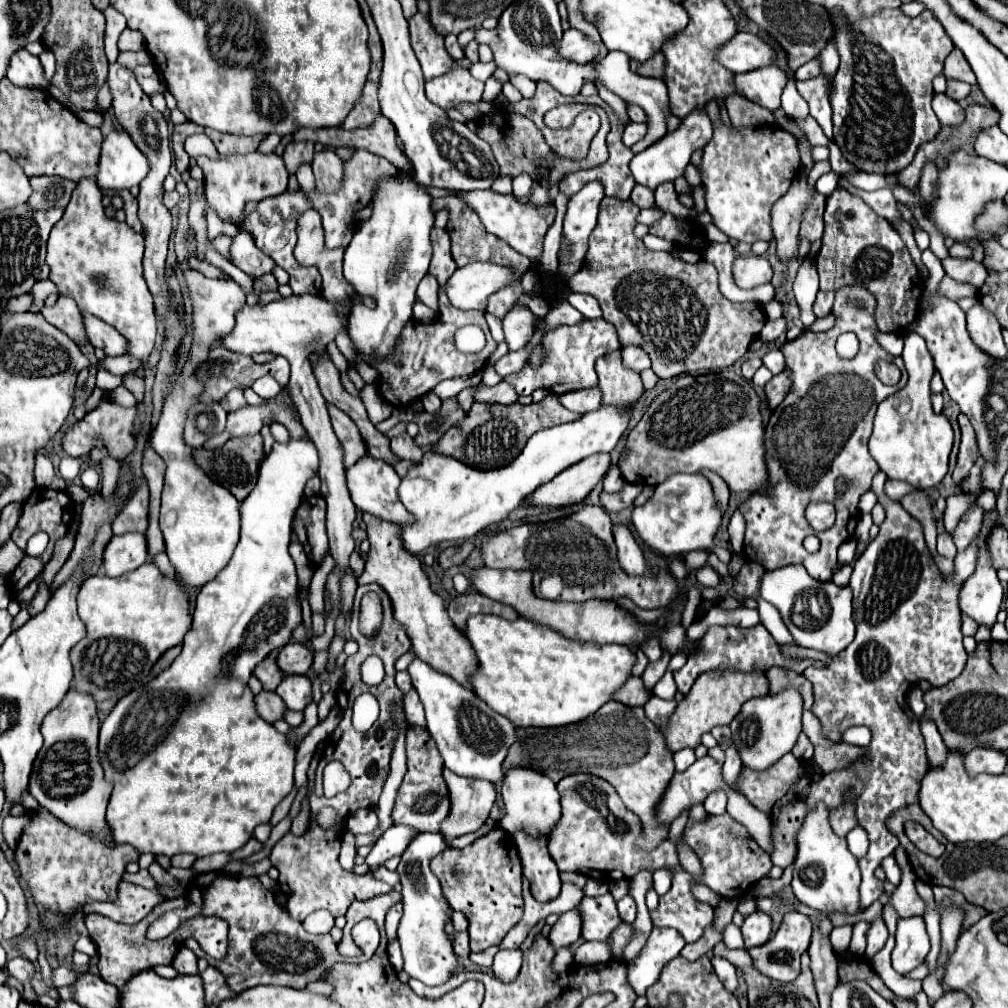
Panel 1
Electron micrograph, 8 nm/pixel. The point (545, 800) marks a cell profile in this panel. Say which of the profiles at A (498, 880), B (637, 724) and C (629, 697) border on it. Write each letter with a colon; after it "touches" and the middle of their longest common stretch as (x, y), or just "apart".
A: touches (504, 830)
B: touches (535, 770)
C: apart

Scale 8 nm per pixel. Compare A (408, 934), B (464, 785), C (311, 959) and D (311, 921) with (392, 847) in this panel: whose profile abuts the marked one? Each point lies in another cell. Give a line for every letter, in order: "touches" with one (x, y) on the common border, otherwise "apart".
A: touches (409, 843)
B: apart
C: apart
D: apart

